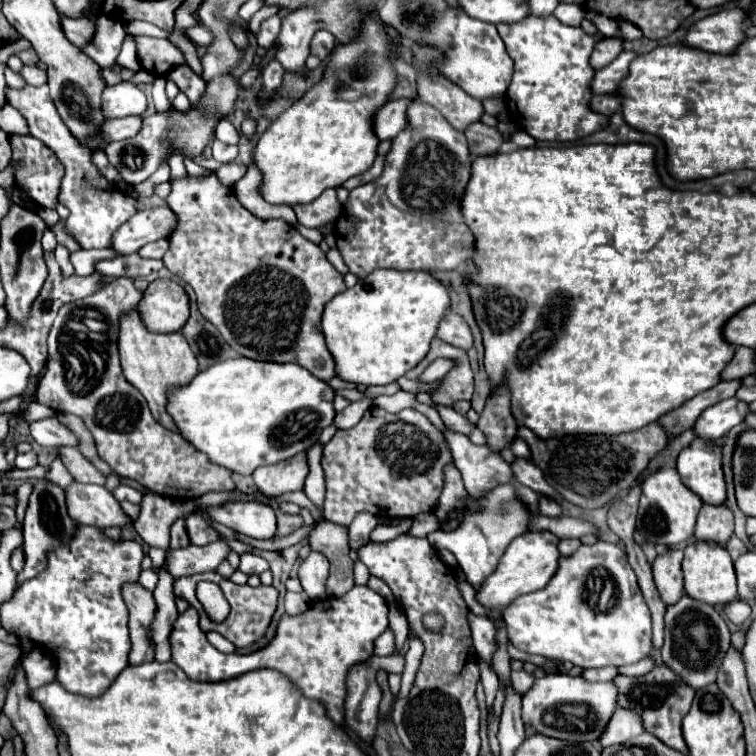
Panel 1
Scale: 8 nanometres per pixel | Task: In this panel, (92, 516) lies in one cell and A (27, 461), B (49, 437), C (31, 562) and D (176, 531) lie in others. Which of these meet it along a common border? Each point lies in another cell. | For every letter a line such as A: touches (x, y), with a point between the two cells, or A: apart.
A: apart
B: apart
C: touches (66, 509)
D: apart

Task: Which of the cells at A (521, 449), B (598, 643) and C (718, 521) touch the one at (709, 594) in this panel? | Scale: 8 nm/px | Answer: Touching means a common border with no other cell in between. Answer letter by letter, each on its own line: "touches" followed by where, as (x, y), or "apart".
A: apart
B: apart
C: touches (709, 541)

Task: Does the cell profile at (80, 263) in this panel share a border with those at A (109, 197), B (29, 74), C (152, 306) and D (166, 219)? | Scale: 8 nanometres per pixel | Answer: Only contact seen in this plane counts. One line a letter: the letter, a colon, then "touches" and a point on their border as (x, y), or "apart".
A: touches (95, 248)
B: apart
C: apart
D: touches (114, 251)

